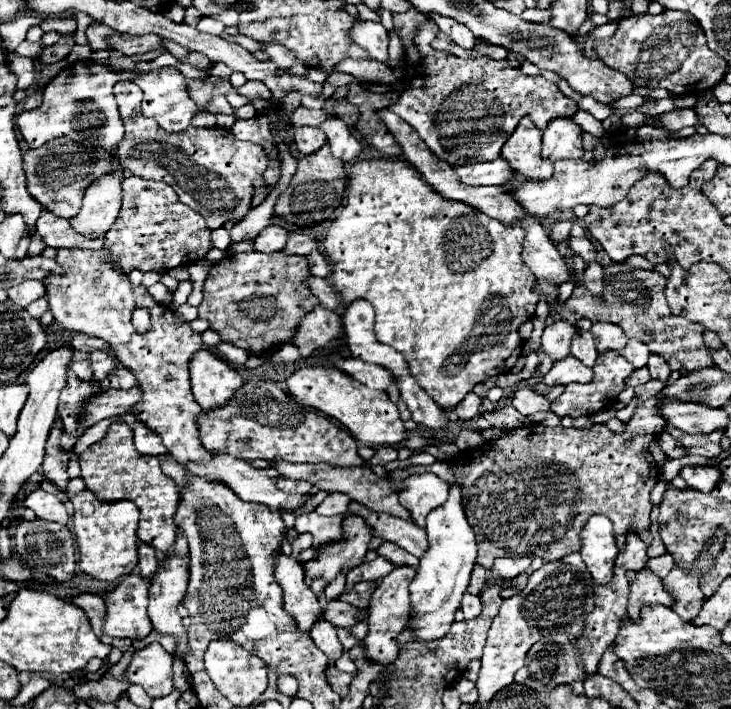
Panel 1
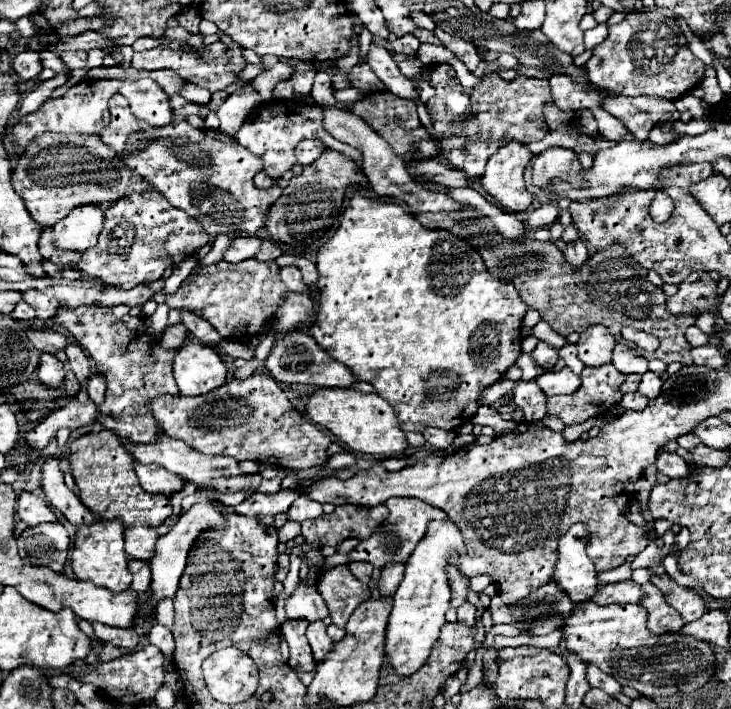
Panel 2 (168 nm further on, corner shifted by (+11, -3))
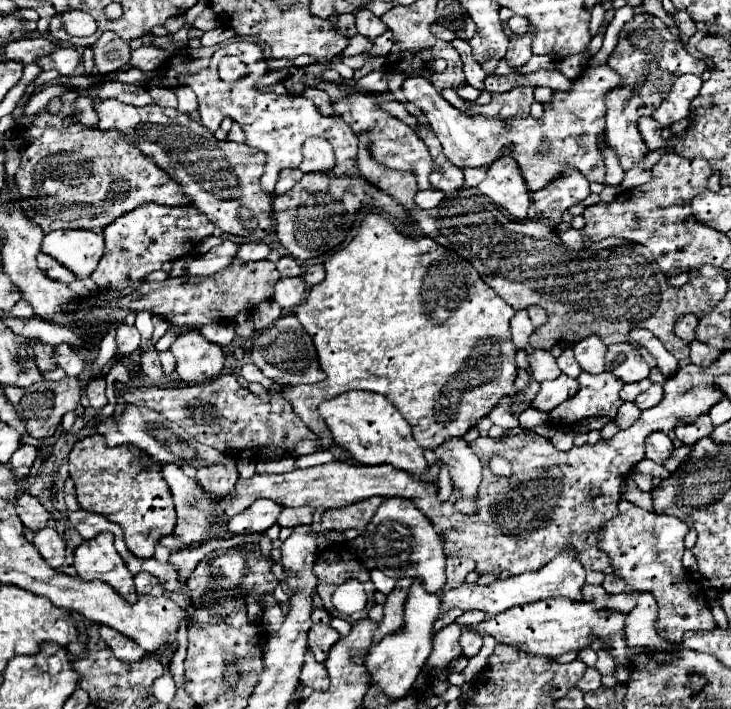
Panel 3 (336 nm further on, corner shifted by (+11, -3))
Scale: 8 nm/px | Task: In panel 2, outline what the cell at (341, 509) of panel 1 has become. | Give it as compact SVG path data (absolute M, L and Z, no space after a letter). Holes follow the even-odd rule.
M298 496L288 510L288 520L294 520L294 522L302 522L302 520L318 518L318 516L322 516L322 504L312 502L306 496Z

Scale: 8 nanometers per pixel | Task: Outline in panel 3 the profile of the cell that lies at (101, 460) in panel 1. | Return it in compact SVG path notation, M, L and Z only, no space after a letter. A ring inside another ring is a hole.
M100 434L78 440L70 452L70 476L76 484L80 508L102 514L120 524L128 550L138 558L152 558L154 542L174 530L176 512L168 484L160 476L160 464L134 446L108 448Z

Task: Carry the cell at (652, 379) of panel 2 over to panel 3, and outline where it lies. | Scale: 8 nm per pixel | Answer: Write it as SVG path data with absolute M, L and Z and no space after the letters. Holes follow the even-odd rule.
M652 384L646 392L642 392L634 402L640 410L646 410L646 408L652 408L656 406L658 402L662 400L662 386L660 384Z

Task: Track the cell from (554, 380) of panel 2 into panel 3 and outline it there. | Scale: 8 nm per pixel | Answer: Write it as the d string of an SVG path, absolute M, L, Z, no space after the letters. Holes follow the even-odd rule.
M560 374L554 380L540 382L540 392L536 394L536 398L532 402L532 408L550 412L560 402L572 398L576 392L578 392L578 380L568 378L566 374Z

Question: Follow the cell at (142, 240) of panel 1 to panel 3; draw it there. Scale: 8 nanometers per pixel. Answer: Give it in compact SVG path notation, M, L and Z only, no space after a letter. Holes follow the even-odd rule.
M146 202L104 228L106 252L90 278L100 288L132 288L136 282L142 282L146 274L160 270L164 262L186 256L200 240L212 236L212 232L214 224L192 206L160 206Z

